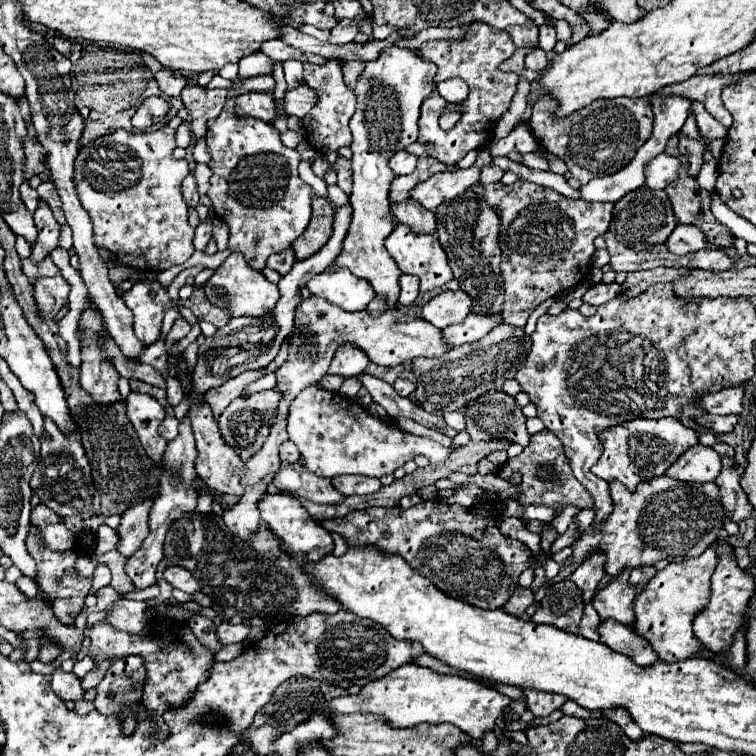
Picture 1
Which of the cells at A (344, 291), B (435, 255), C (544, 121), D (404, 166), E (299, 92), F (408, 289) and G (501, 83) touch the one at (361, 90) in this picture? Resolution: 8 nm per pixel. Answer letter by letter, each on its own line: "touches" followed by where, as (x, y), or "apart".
A: touches (357, 276)
B: touches (389, 252)
C: apart
D: touches (390, 159)
E: apart
F: touches (399, 290)
G: touches (430, 91)

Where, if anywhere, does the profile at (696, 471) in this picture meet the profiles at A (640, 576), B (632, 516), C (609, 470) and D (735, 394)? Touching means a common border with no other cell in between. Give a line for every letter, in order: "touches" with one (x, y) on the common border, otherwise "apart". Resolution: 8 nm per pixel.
A: apart
B: touches (686, 481)
C: touches (678, 457)
D: apart

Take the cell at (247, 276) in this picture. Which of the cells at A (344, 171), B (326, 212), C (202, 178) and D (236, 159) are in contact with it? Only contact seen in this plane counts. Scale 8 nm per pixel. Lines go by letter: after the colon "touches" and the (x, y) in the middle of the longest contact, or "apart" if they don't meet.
A: apart
B: apart
C: apart
D: touches (246, 261)

